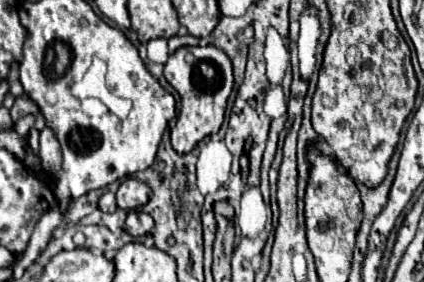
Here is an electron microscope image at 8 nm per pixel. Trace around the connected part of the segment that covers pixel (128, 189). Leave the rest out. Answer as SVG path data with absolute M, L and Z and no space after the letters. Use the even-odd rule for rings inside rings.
M125 179L117 191L117 205L121 209L139 209L149 201L149 185L139 179Z

